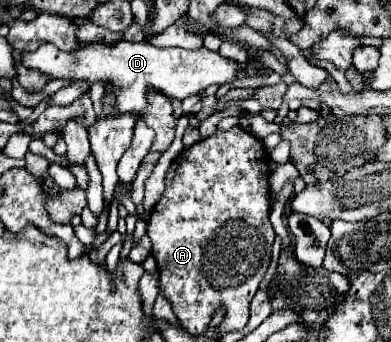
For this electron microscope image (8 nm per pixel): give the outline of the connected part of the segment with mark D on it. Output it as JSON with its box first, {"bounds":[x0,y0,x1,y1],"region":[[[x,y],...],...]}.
{"bounds":[20,42,262,114],"region":[[[124,42],[120,44],[80,44],[76,52],[62,52],[54,44],[42,44],[36,52],[22,52],[20,64],[30,70],[42,72],[50,80],[86,82],[90,88],[96,82],[102,82],[104,88],[114,94],[114,108],[118,112],[136,112],[140,114],[146,108],[150,92],[162,92],[170,96],[172,102],[180,102],[188,96],[202,94],[208,86],[222,86],[238,78],[238,72],[246,76],[262,76],[262,70],[252,66],[240,66],[234,60],[222,58],[218,52],[208,48],[182,50],[182,48],[160,48],[150,42]]]}

